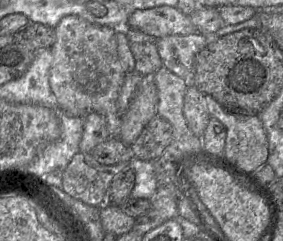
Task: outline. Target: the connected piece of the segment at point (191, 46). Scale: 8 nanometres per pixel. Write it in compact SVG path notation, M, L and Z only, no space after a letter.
M200 33L192 35L169 35L157 39L157 48L163 67L194 86L193 63L196 55L202 51L214 36Z

